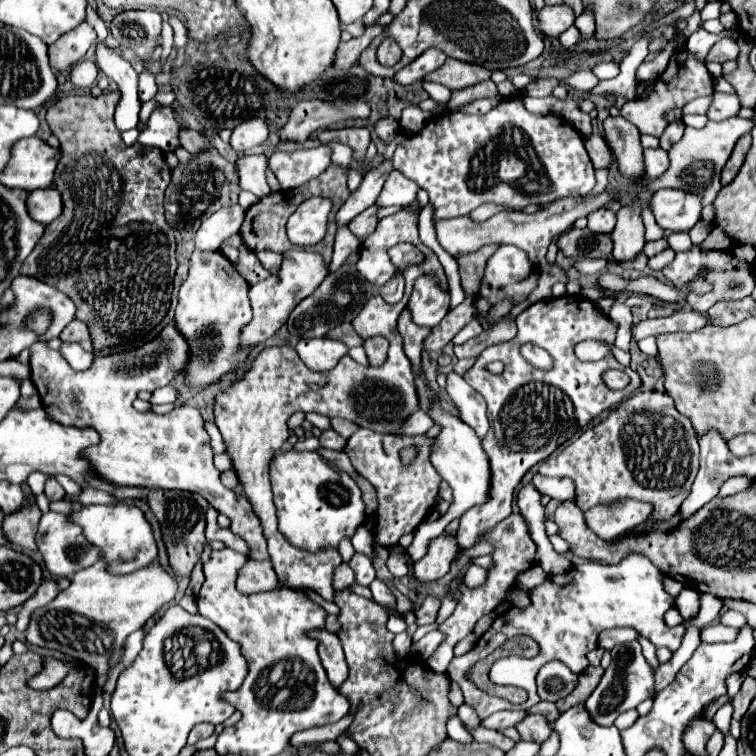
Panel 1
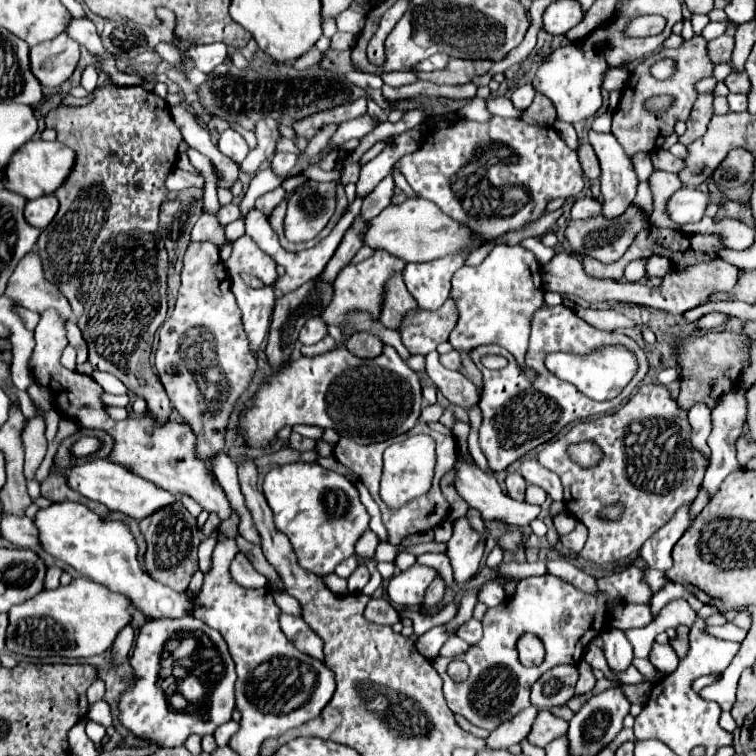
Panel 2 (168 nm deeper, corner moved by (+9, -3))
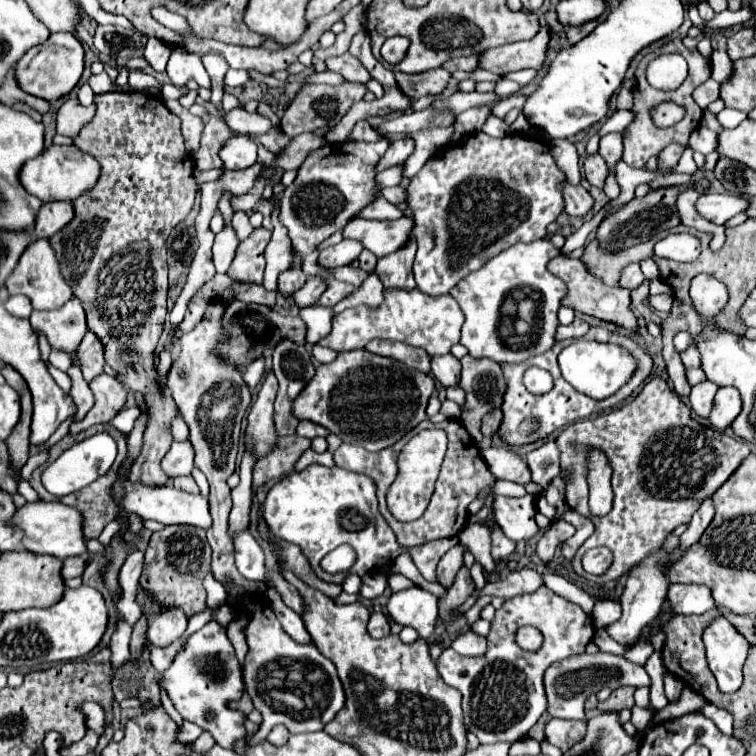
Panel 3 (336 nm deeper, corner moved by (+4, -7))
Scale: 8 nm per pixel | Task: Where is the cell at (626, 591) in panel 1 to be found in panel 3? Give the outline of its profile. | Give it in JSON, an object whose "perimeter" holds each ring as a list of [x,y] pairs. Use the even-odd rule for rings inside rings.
{"perimeter":[[[544,585],[534,593],[524,593],[506,599],[496,611],[492,629],[488,635],[488,651],[482,657],[454,655],[454,649],[444,649],[436,667],[446,683],[462,693],[464,723],[470,733],[480,739],[480,745],[488,743],[514,743],[536,725],[546,711],[546,695],[542,675],[546,667],[572,653],[582,653],[594,637],[594,625],[576,603],[558,597]],[[532,625],[544,635],[544,643],[536,653],[522,651],[516,645],[516,629]]]}

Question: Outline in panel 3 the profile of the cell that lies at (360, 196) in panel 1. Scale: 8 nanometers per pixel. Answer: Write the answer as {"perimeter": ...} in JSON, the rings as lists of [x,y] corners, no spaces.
{"perimeter":[[[414,139],[392,141],[390,149],[386,151],[386,155],[378,163],[378,171],[384,171],[386,167],[392,167],[394,163],[404,163],[412,155],[412,151],[414,151]]]}

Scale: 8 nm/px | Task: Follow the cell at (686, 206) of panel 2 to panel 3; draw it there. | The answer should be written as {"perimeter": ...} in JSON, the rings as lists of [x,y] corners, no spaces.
{"perimeter":[[[704,193],[696,203],[700,215],[704,215],[708,221],[714,221],[718,225],[732,219],[736,213],[744,213],[750,207],[750,201],[746,197],[736,197],[728,193]]]}

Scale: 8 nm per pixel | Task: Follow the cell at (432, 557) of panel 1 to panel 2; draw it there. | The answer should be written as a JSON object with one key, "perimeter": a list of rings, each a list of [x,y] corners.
{"perimeter":[[[421,563],[411,565],[407,571],[391,577],[391,581],[387,585],[389,601],[395,605],[401,605],[401,607],[421,605],[425,589],[437,575],[439,575],[439,571],[433,567],[427,567]]]}

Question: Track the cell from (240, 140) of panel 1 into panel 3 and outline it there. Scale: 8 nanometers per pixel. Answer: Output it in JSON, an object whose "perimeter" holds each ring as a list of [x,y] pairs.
{"perimeter":[[[232,137],[222,149],[224,169],[248,169],[256,163],[256,143],[250,137]]]}

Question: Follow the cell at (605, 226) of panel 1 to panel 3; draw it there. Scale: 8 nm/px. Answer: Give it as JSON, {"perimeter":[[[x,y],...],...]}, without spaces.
{"perimeter":[[[564,181],[560,187],[562,187],[562,197],[564,197],[564,203],[566,203],[568,215],[582,217],[586,211],[592,209],[594,199],[582,185],[576,187],[576,185],[570,185],[568,181]]]}

